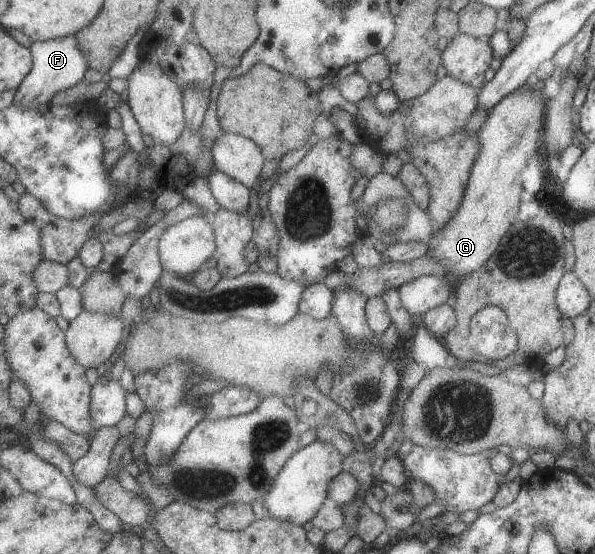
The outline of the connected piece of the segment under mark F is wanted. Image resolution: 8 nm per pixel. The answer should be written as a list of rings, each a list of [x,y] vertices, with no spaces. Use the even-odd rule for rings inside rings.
[[[78,35],[63,36],[47,41],[33,41],[30,50],[32,50],[35,65],[31,73],[24,79],[23,84],[17,89],[16,106],[24,107],[24,110],[47,108],[59,92],[75,87],[84,81],[88,68],[87,58],[80,48]]]

